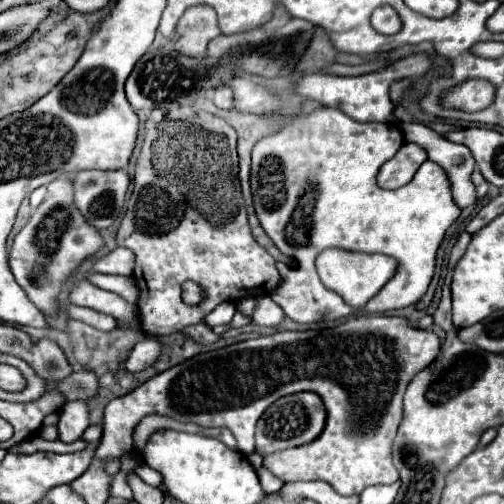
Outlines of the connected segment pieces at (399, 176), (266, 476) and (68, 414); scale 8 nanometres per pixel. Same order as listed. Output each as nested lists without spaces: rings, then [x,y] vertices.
[[[404,142],[395,158],[385,162],[379,170],[379,186],[381,188],[399,188],[405,186],[420,165],[427,160],[427,153],[415,143]]]
[[[257,472],[257,476],[259,476],[259,482],[261,482],[261,486],[263,486],[265,494],[279,492],[279,488],[283,486],[283,484],[281,484],[281,480],[279,480],[279,478],[275,478],[275,476],[273,476],[273,474],[269,474],[269,472]]]
[[[85,400],[67,402],[59,412],[59,440],[61,442],[75,442],[83,436],[89,428],[89,408]]]

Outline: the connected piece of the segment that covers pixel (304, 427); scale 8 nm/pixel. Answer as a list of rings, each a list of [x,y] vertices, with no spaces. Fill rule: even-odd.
[[[299,392],[299,394],[283,396],[277,402],[273,402],[259,418],[255,432],[255,440],[257,440],[255,452],[271,454],[275,450],[287,450],[293,446],[307,444],[323,432],[323,426],[325,426],[325,406],[315,392]]]

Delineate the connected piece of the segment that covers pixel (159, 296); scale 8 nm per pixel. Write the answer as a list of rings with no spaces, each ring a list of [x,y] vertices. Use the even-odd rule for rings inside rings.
[[[153,112],[145,124],[145,144],[135,168],[135,188],[117,232],[117,244],[133,250],[137,256],[135,264],[139,264],[141,272],[135,268],[133,276],[141,290],[141,298],[137,302],[141,312],[139,324],[147,334],[165,336],[179,332],[185,326],[203,322],[217,304],[265,296],[275,290],[281,280],[275,260],[251,236],[237,176],[235,142],[235,130],[229,124],[223,128],[223,120],[213,114],[175,122],[161,120],[159,112]],[[187,280],[197,282],[207,292],[207,300],[203,304],[187,306],[181,300],[181,286]]]

